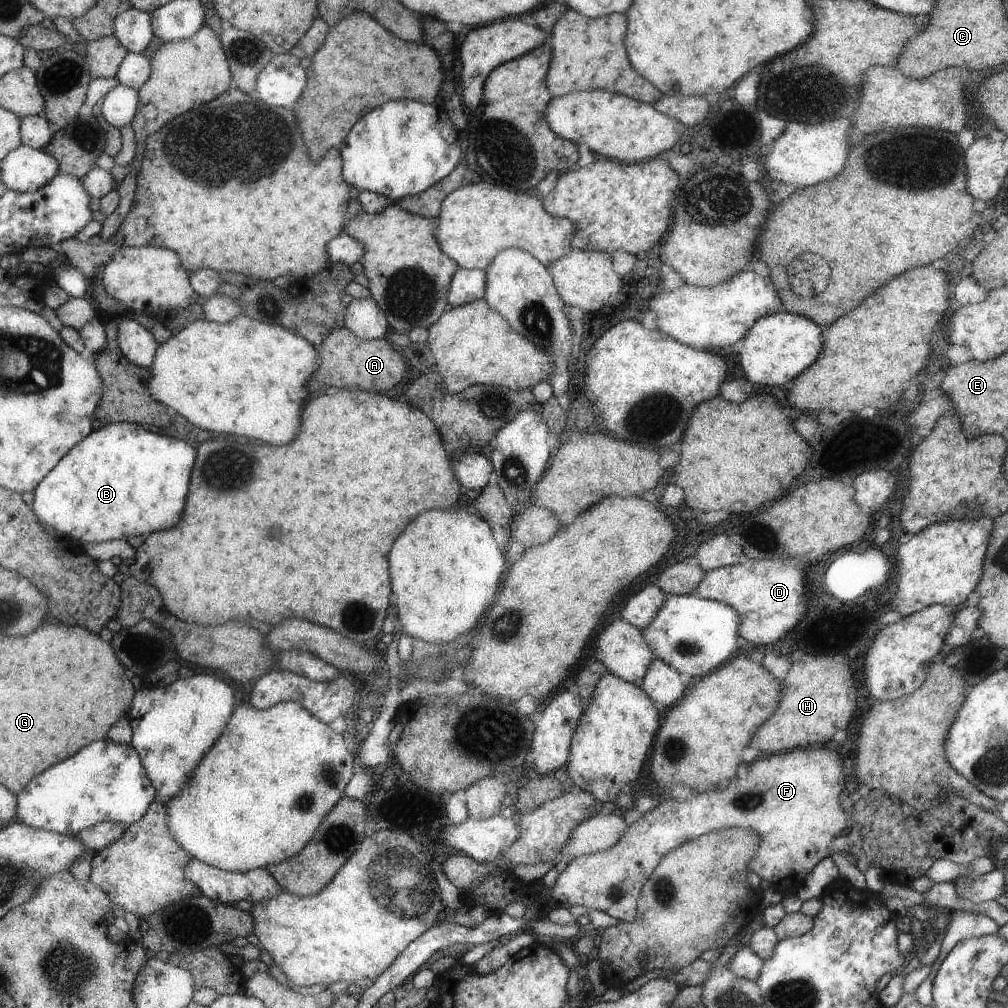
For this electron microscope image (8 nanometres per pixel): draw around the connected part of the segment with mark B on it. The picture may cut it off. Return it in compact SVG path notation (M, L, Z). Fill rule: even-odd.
M111 423L78 442L41 481L34 490L33 510L41 523L81 540L83 545L150 535L177 524L188 496L193 460L195 450L181 440L150 432L139 423Z

